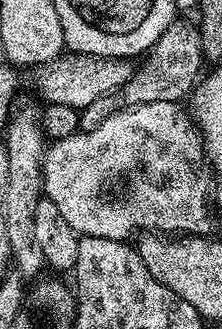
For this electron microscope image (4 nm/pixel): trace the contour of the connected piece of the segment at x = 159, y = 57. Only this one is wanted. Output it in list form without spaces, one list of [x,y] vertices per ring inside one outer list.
[[[174,20],[165,29],[163,36],[159,36],[159,40],[155,40],[149,53],[144,55],[145,66],[139,66],[134,71],[131,80],[121,87],[119,93],[103,96],[99,100],[95,100],[95,104],[80,111],[81,130],[90,130],[103,124],[103,120],[107,120],[107,116],[122,109],[123,103],[125,106],[138,106],[148,102],[181,102],[185,100],[185,97],[192,92],[193,85],[196,82],[198,85],[199,79],[202,77],[201,62],[206,61],[206,56],[201,47],[201,35],[198,27],[196,25],[188,26],[187,23],[181,21]]]

